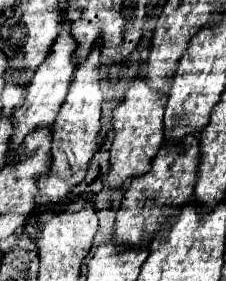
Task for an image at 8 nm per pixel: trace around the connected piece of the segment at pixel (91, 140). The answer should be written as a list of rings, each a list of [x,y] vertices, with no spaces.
[[[98,40],[88,58],[78,64],[74,80],[70,84],[70,92],[58,112],[58,118],[52,126],[52,166],[50,174],[42,176],[38,180],[40,196],[36,198],[38,206],[50,206],[56,208],[56,204],[64,202],[70,188],[80,184],[84,180],[84,174],[88,170],[88,162],[98,150],[98,132],[100,132],[100,108],[102,108],[102,90],[100,80],[104,76],[104,66],[100,64],[100,52],[102,52],[102,40]]]

